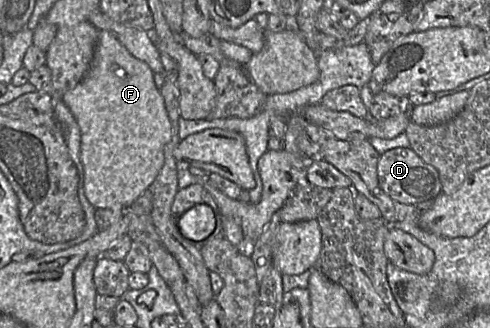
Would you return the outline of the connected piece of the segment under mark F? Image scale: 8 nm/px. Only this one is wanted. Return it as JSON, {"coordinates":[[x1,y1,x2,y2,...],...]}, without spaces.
{"coordinates":[[100,30,94,56,88,72,80,83,78,83,73,89,67,91,61,98,62,102,73,114,80,128,80,159,85,176,84,191,86,198,95,207,95,209,129,208,145,191,149,189,164,165,164,149,165,146,171,141,173,132,164,99,154,82,154,74,155,73,152,71,149,65,146,62,134,57,114,34,106,30]]}

